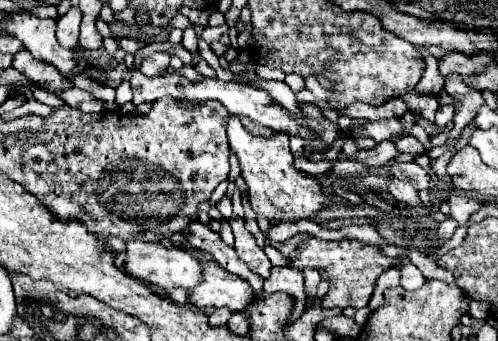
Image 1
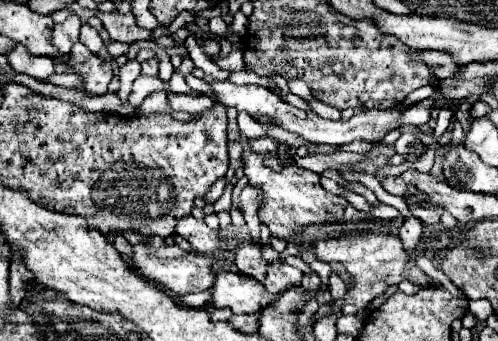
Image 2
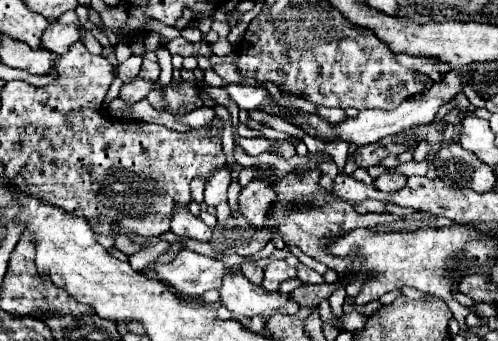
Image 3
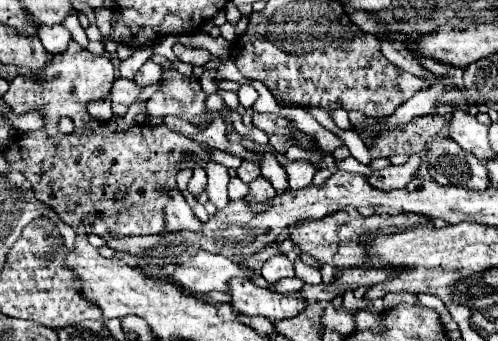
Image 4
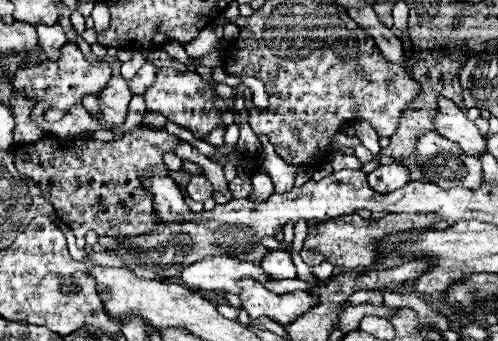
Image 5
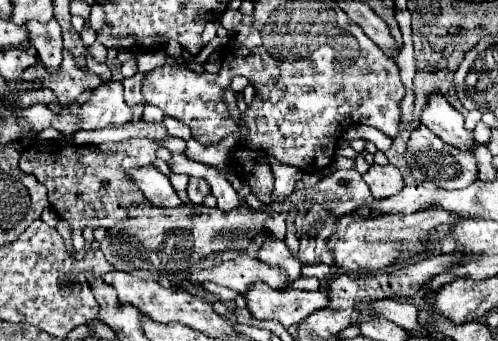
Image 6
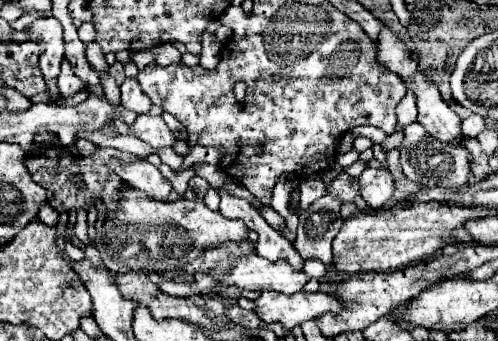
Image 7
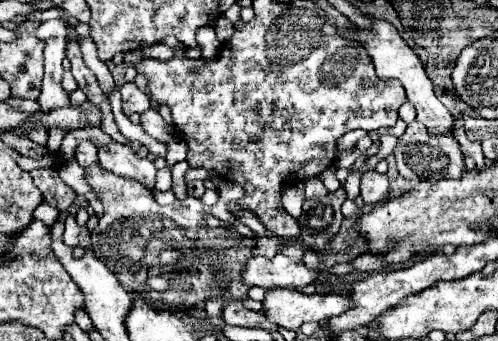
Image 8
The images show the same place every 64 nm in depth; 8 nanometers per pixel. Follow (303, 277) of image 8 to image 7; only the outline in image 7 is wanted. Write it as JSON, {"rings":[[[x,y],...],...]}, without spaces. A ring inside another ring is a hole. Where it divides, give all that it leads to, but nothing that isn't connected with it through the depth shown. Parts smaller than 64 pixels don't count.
{"rings":[[[258,254],[242,256],[240,264],[224,276],[224,280],[230,286],[236,286],[240,290],[276,290],[284,294],[294,294],[300,292],[306,282],[310,280],[302,270],[294,270],[286,260],[264,260]]]}

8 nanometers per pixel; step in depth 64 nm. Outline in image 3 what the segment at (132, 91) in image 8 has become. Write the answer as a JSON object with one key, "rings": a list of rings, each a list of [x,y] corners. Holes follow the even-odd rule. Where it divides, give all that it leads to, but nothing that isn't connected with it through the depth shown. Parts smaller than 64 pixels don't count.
{"rings":[[[144,60],[142,70],[140,70],[140,74],[138,74],[138,76],[140,76],[140,78],[146,78],[146,80],[156,82],[156,80],[158,80],[158,76],[160,76],[160,66],[158,66],[158,62]]]}

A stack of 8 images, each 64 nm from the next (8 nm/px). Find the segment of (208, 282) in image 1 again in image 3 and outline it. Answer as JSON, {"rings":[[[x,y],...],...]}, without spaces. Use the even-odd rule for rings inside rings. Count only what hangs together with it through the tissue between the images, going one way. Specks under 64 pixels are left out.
{"rings":[[[228,274],[224,276],[220,288],[220,302],[234,314],[234,316],[272,316],[272,312],[296,312],[296,304],[288,300],[286,294],[280,292],[266,292],[262,286],[252,284],[242,274]]]}

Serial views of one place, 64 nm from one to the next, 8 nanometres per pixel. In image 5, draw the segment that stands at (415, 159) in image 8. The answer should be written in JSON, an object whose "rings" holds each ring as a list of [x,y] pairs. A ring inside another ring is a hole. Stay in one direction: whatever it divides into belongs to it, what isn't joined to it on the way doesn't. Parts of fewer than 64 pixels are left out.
{"rings":[[[424,132],[416,140],[416,166],[424,172],[426,180],[438,184],[440,188],[448,190],[452,186],[460,188],[478,188],[482,184],[482,164],[478,156],[468,156],[460,150],[458,144],[452,144],[448,138],[440,136],[438,132]]]}

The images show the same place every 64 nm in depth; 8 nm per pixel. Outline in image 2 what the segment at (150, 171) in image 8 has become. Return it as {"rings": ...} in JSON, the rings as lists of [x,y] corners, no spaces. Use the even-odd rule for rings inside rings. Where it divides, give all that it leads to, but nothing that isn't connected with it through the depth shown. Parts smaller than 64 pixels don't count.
{"rings":[[[184,216],[184,220],[180,220],[176,224],[176,234],[184,236],[196,252],[212,252],[212,250],[222,250],[222,246],[218,244],[218,238],[214,236],[216,232],[210,230],[204,220],[196,220],[194,216]]]}

